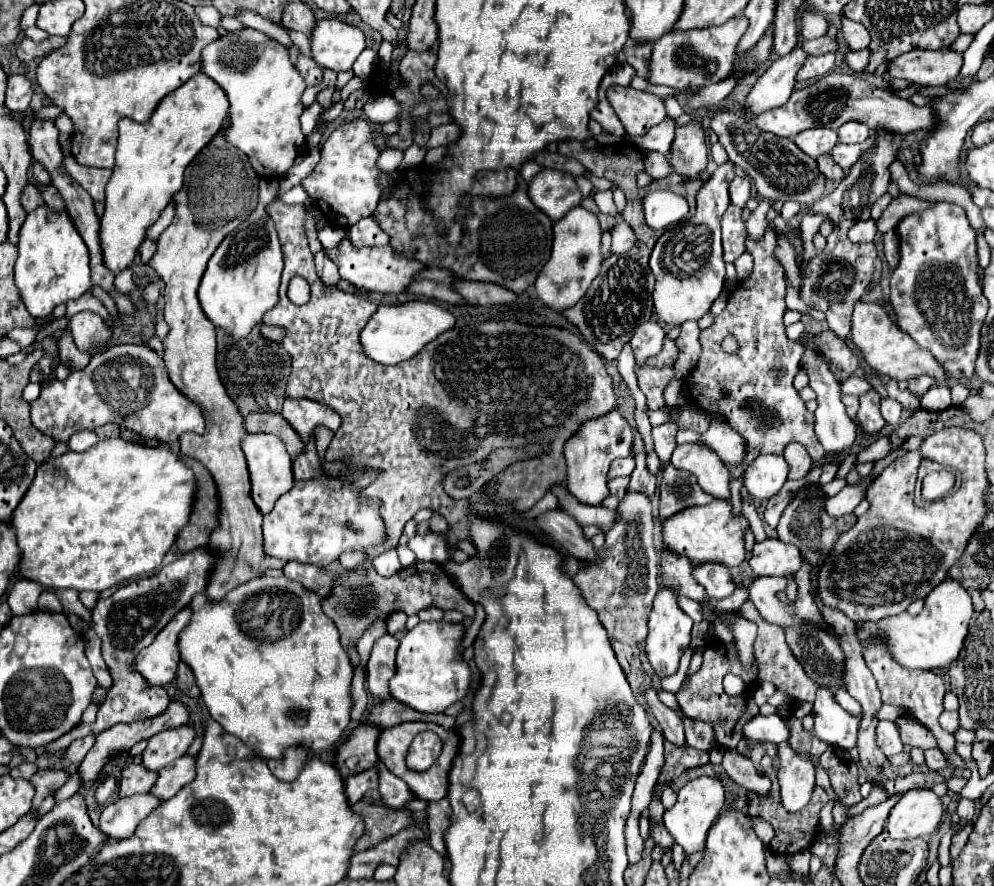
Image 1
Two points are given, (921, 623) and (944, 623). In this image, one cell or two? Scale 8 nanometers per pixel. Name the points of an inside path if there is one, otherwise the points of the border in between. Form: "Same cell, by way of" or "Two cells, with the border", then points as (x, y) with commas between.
Same cell, by way of (933, 625)

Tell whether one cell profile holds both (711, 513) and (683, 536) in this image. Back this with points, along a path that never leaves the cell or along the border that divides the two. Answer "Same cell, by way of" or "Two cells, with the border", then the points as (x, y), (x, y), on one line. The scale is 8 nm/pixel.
Same cell, by way of (680, 529)

